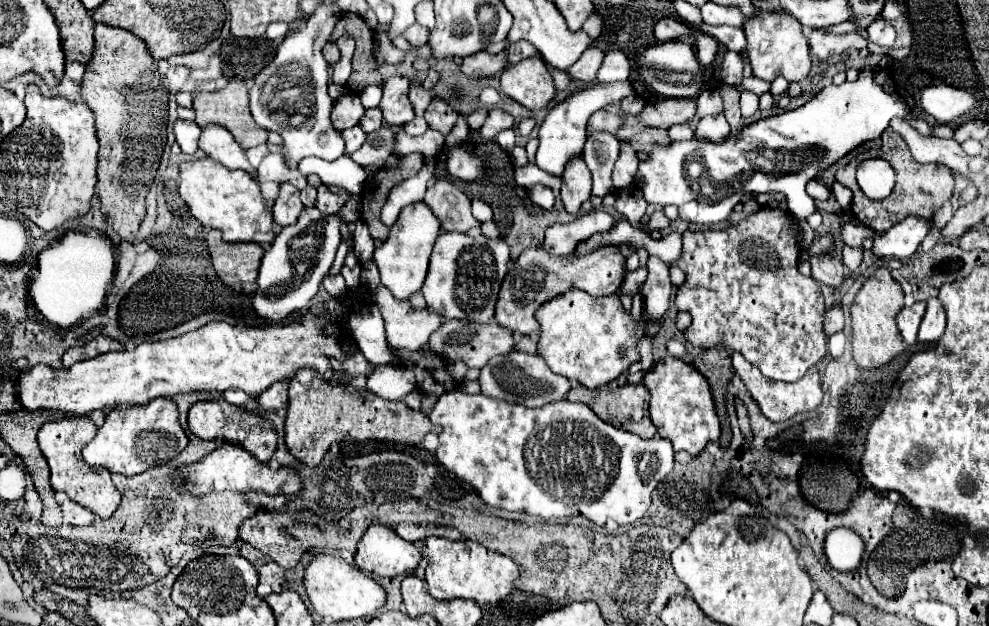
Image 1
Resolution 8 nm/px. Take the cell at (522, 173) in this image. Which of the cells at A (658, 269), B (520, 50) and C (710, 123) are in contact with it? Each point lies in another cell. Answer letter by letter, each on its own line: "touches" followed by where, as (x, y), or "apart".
A: apart
B: apart
C: apart

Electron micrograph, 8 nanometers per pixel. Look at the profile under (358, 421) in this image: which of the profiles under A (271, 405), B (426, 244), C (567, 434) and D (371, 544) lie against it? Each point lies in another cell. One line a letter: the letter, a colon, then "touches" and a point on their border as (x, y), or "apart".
A: touches (288, 391)
B: apart
C: touches (435, 424)
D: apart

